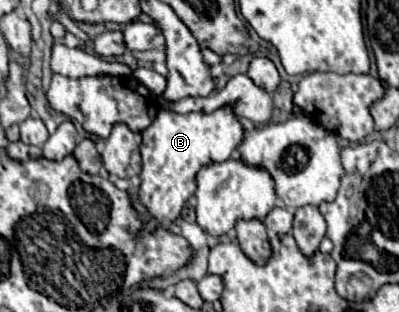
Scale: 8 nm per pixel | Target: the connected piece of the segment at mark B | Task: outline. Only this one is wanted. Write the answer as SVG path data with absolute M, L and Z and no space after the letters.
M229 106L219 108L211 114L189 112L173 114L159 110L157 120L145 128L141 142L141 186L139 202L145 206L143 232L155 232L165 224L173 224L181 214L187 198L195 192L195 174L213 162L225 162L231 158L231 150L241 144L243 126L235 118Z

